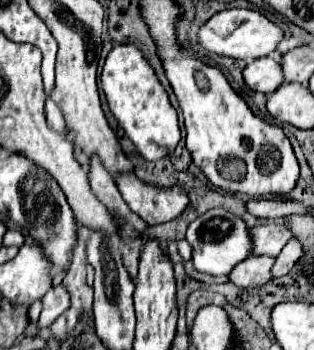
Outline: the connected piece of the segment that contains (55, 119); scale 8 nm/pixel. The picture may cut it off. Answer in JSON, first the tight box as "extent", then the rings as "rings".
{"extent":[44,97,64,133],"rings":[[[50,97],[46,99],[44,115],[46,115],[46,121],[48,121],[48,125],[50,125],[54,131],[58,131],[58,133],[64,133],[64,119],[62,119],[62,113],[60,113],[60,109],[56,107],[56,103],[54,103]]]}

